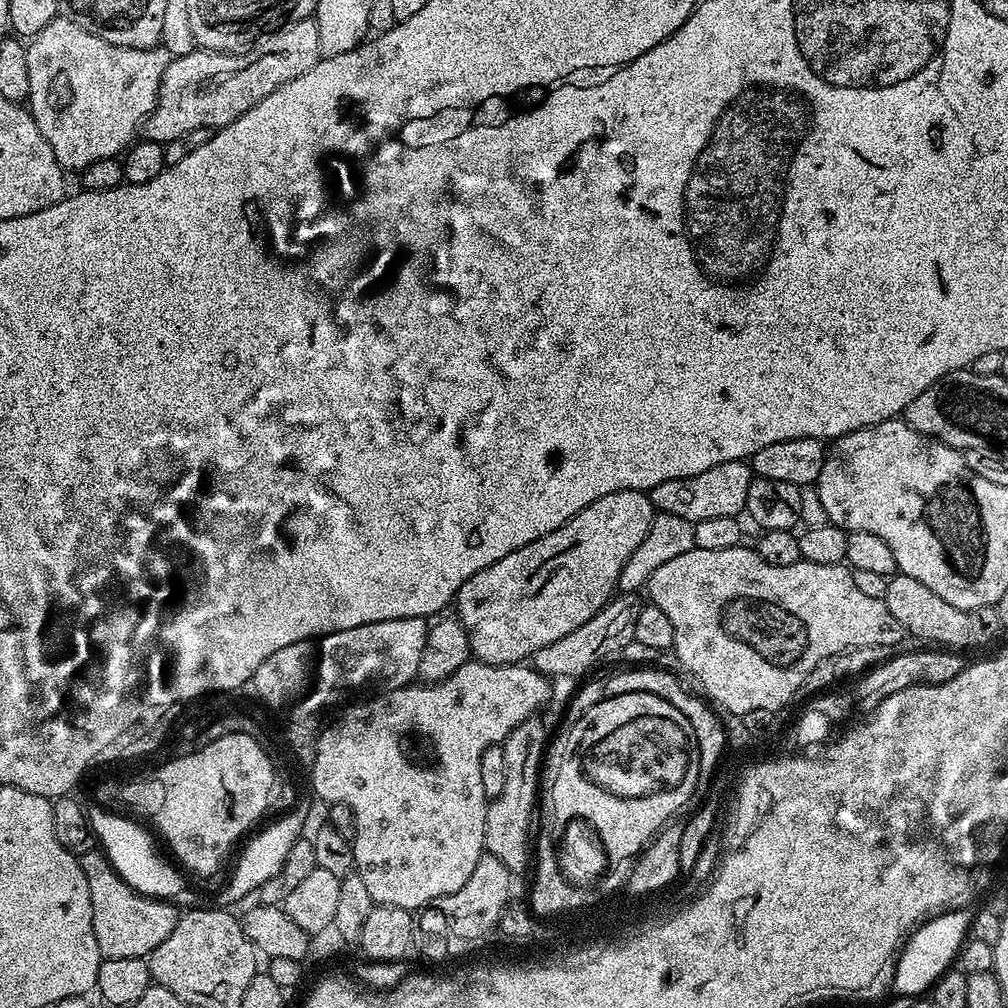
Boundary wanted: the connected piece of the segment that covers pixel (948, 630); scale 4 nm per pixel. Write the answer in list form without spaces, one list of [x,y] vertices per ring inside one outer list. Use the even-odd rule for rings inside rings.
[[[893,575],[886,586],[884,599],[886,610],[894,614],[896,621],[909,637],[916,640],[925,640],[925,645],[939,646],[947,650],[964,650],[972,644],[970,638],[970,618],[967,612],[958,610],[958,606],[950,606],[939,594],[934,594],[922,582],[917,582],[909,576]]]

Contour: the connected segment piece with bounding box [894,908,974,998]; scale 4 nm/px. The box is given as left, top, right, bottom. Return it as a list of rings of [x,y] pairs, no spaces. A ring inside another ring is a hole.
[[[960,909],[943,912],[923,921],[905,941],[897,960],[894,988],[899,997],[916,998],[929,991],[953,965],[972,927],[973,911]],[[925,990],[925,992],[923,992]]]

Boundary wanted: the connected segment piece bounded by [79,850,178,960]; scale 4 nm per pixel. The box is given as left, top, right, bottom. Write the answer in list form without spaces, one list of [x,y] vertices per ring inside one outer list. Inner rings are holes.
[[[90,851],[79,857],[79,862],[90,886],[94,938],[98,938],[98,950],[103,959],[147,958],[166,942],[166,938],[170,938],[170,930],[174,930],[178,915],[175,903],[136,892],[119,876],[103,851]]]

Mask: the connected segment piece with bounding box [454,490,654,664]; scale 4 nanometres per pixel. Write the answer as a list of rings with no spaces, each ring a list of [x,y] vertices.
[[[618,490],[614,494],[606,494],[602,498],[590,502],[590,506],[586,506],[578,514],[574,514],[574,518],[570,518],[570,522],[566,522],[558,530],[546,534],[546,538],[538,538],[534,542],[522,546],[522,550],[514,550],[514,554],[506,554],[506,558],[498,558],[498,562],[494,562],[494,566],[486,566],[486,570],[478,570],[478,574],[474,574],[474,578],[466,578],[466,582],[462,582],[462,586],[456,591],[454,609],[456,608],[455,615],[458,617],[460,625],[464,627],[470,638],[473,657],[482,664],[519,664],[527,661],[532,653],[537,652],[542,646],[550,646],[550,642],[558,642],[558,638],[566,638],[566,634],[570,634],[570,630],[578,630],[578,626],[582,626],[582,622],[589,620],[595,612],[601,612],[604,605],[612,599],[617,591],[622,566],[626,566],[626,558],[630,558],[630,554],[634,554],[638,542],[642,542],[642,538],[646,538],[646,530],[650,530],[653,515],[654,509],[647,492]]]

